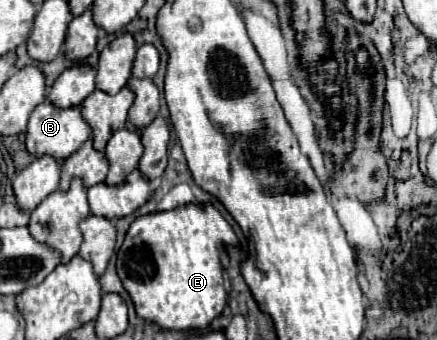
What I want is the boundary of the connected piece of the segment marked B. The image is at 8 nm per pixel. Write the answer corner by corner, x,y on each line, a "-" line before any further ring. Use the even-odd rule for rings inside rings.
43,101
29,117
29,127
27,127
27,149
35,155
53,155
55,159
63,161
67,159
73,151
77,151
83,141
87,141
91,135
91,125
83,119
79,107
57,107
51,101

